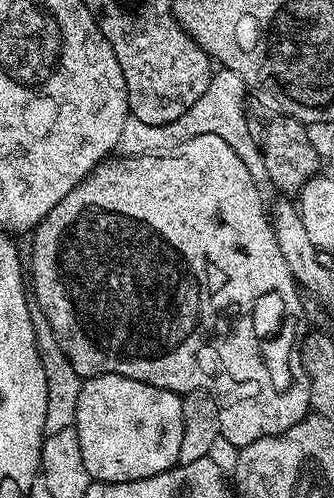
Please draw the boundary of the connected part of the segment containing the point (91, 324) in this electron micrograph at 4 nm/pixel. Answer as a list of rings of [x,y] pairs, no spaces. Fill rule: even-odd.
[[[199,134],[195,138],[191,138],[176,154],[150,154],[147,156],[134,156],[132,158],[118,159],[118,164],[113,158],[106,158],[78,182],[69,194],[53,210],[46,214],[40,224],[32,229],[33,236],[33,276],[31,272],[31,296],[35,301],[36,307],[43,310],[43,314],[47,314],[47,322],[51,322],[51,330],[55,330],[55,338],[61,344],[61,349],[67,354],[67,358],[71,362],[71,366],[75,366],[75,370],[82,378],[90,376],[102,376],[103,374],[119,374],[123,378],[135,378],[139,382],[147,382],[151,386],[159,386],[163,390],[171,390],[178,394],[184,394],[195,390],[196,388],[209,388],[217,398],[217,405],[221,408],[221,435],[220,439],[225,440],[229,444],[234,444],[234,449],[240,450],[248,446],[251,442],[255,442],[264,436],[278,436],[283,430],[289,430],[291,426],[295,426],[304,418],[310,415],[309,399],[311,398],[311,390],[309,389],[309,376],[305,372],[305,368],[301,365],[301,346],[299,343],[299,332],[297,336],[297,323],[303,320],[305,312],[301,305],[301,295],[299,285],[293,279],[291,270],[287,270],[287,262],[283,258],[283,254],[279,254],[279,242],[275,242],[275,234],[273,233],[273,222],[270,213],[267,211],[267,200],[261,197],[261,192],[257,189],[258,181],[251,174],[251,170],[247,170],[247,166],[243,166],[243,158],[239,158],[239,154],[235,154],[235,150],[231,150],[231,146],[227,142],[223,142],[223,138],[219,138],[219,134]]]

